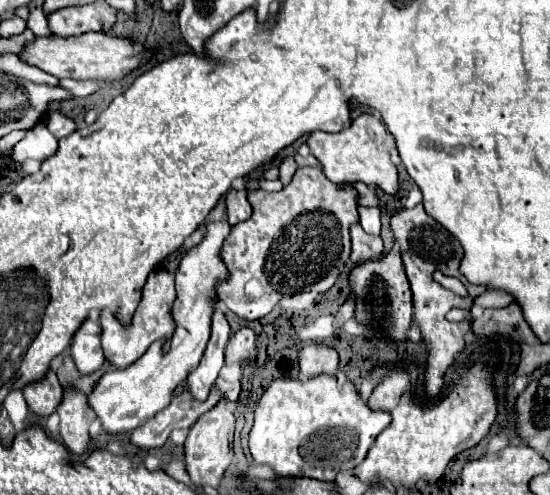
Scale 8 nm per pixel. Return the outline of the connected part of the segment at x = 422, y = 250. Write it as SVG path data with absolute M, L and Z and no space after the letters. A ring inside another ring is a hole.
M418 204L410 210L400 210L394 214L392 218L392 232L396 242L400 244L400 252L402 252L402 260L406 266L406 276L410 280L412 286L412 294L414 294L414 308L416 308L416 318L418 318L418 326L422 332L422 338L430 350L428 356L428 370L426 370L426 392L428 396L436 396L444 384L444 372L446 368L452 364L454 356L464 348L464 336L470 330L470 322L462 320L462 322L450 322L446 318L446 314L452 308L462 308L462 310L470 310L474 304L474 298L480 296L482 292L486 292L485 286L470 284L462 274L460 274L460 260L464 256L464 250L460 248L460 242L448 232L444 230L444 226L436 224L436 220L432 220L432 216L428 216L424 212L424 206ZM440 270L446 276L456 276L465 286L468 295L465 298L446 290L444 286L440 286L432 274Z

